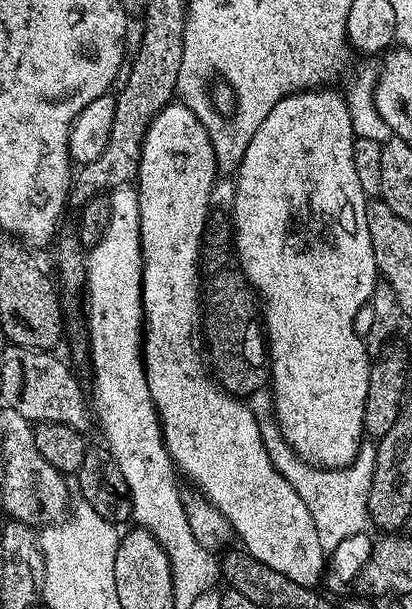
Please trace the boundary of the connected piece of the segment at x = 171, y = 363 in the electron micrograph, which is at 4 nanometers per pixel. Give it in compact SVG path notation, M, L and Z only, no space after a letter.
M183 104L162 107L144 134L140 170L134 179L140 195L140 299L144 301L146 331L142 338L144 371L148 374L156 417L160 419L164 447L168 449L177 471L196 482L201 490L199 493L228 518L231 533L236 538L240 537L248 549L245 550L247 557L258 560L266 568L274 568L274 572L282 572L282 576L290 576L294 584L312 588L316 578L323 579L326 574L326 551L320 547L314 516L310 516L310 508L302 504L302 496L290 488L282 472L270 464L266 444L262 444L262 432L258 432L258 420L254 420L254 412L250 412L247 401L227 394L217 385L202 353L200 248L213 205L212 185L216 177L218 171L212 141L208 129L201 124L195 112Z

